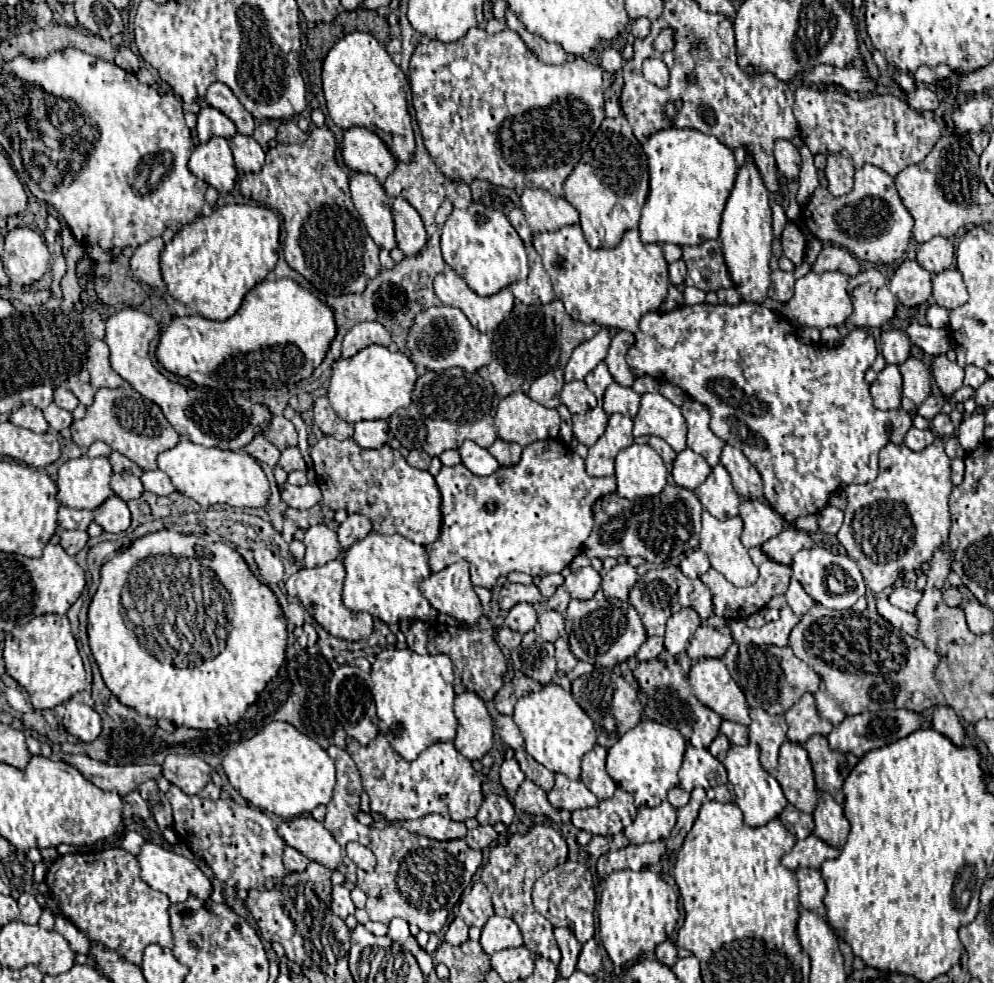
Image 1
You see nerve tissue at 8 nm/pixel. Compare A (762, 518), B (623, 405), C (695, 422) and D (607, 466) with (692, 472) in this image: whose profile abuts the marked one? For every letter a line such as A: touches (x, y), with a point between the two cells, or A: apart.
A: apart
B: apart
C: touches (700, 455)
D: apart

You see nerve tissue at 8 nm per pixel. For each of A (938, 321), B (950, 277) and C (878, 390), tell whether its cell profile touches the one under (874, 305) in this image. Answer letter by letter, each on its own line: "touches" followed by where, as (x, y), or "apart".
A: apart
B: apart
C: apart

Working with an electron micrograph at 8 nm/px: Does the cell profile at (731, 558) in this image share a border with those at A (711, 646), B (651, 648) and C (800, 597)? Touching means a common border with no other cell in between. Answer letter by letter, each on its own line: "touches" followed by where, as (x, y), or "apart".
A: apart
B: apart
C: apart

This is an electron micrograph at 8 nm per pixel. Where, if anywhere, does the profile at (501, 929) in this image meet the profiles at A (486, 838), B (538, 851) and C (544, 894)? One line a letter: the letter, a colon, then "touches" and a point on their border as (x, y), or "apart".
A: apart
B: touches (515, 923)
C: apart

